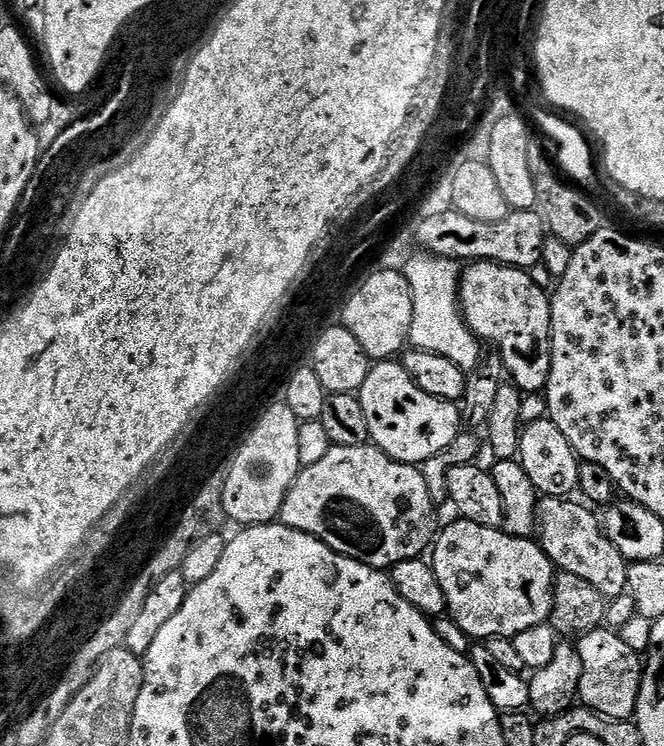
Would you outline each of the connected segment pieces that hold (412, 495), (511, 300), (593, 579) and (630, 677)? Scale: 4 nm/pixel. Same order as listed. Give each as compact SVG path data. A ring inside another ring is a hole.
M371 443L348 447L333 445L321 461L301 469L278 518L287 528L318 537L336 553L383 571L398 562L419 559L429 549L436 536L434 507L436 504L426 486L424 473L417 465L391 459Z
M472 262L460 274L460 313L468 323L472 335L491 346L504 363L504 371L511 383L521 393L543 393L548 387L548 371L552 361L552 302L547 291L534 284L523 268L511 268L505 264Z
M545 496L537 503L536 523L540 548L559 571L575 574L590 582L590 586L594 586L594 590L598 590L598 594L605 598L623 597L628 590L626 574L629 561L625 560L618 546L610 542L604 532L601 517L597 513L595 516L591 507L583 503L575 504L574 501L575 499L563 496Z
M608 626L595 628L579 637L578 647L580 658L584 663L584 673L580 679L579 703L585 704L585 709L591 710L595 715L604 716L607 720L631 721L636 714L636 703L640 693L640 678L642 675L642 656L635 652L616 632L611 632Z

